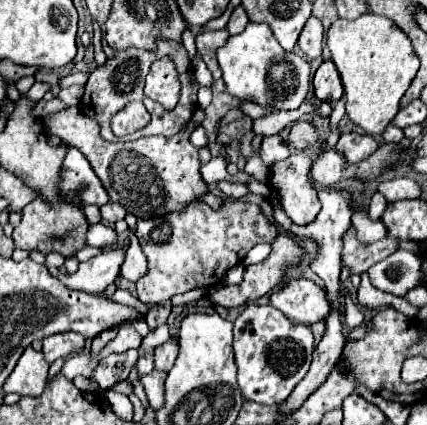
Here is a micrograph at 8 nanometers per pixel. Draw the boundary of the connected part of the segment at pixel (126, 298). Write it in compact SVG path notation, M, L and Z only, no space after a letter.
M117 289L114 295L111 297L111 300L127 305L133 308L136 308L136 310L147 314L148 313L148 306L146 304L140 302L137 297L133 296L129 291L127 290L122 290L122 289Z

